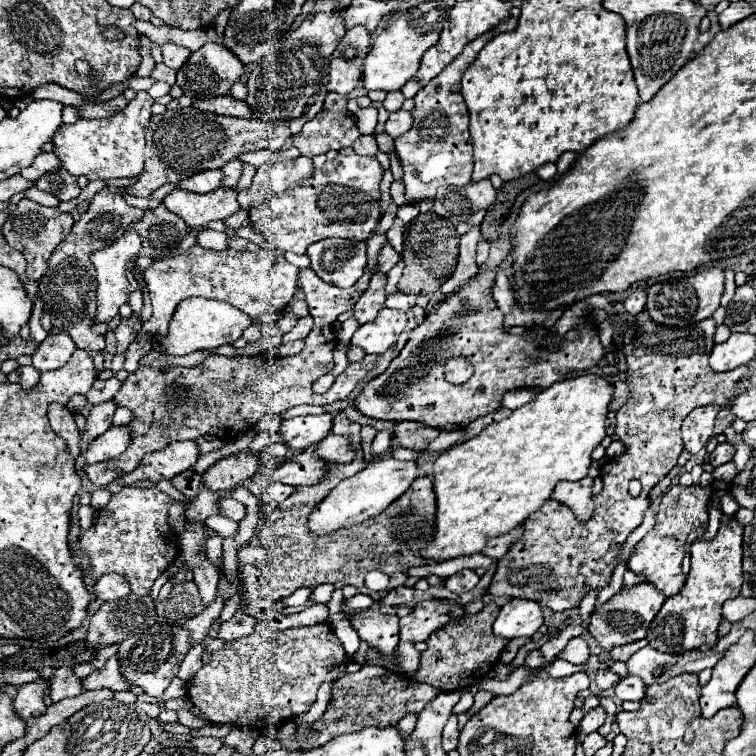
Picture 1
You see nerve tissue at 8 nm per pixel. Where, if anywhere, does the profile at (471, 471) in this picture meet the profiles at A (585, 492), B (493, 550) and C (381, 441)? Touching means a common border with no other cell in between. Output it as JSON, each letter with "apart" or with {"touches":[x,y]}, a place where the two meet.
{"A":{"touches":[566,480]},"B":{"touches":[500,535]},"C":"apart"}

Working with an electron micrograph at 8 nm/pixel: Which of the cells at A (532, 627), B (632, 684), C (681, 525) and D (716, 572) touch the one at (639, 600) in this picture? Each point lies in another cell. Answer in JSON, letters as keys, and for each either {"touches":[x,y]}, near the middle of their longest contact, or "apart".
{"A":"apart","B":"apart","C":{"touches":[656,587]},"D":{"touches":[653,617]}}

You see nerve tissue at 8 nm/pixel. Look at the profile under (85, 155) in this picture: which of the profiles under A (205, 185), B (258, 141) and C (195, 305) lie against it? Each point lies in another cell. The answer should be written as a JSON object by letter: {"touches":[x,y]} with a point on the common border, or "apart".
{"A":"apart","B":{"touches":[144,145]},"C":"apart"}

